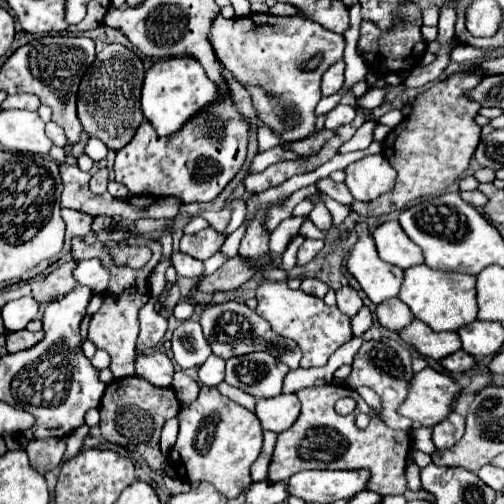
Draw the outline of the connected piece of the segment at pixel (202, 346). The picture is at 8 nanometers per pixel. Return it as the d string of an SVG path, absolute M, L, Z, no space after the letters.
M184 320L172 334L172 352L174 360L182 366L182 370L190 370L202 364L210 354L210 346L202 334L202 328L196 320Z

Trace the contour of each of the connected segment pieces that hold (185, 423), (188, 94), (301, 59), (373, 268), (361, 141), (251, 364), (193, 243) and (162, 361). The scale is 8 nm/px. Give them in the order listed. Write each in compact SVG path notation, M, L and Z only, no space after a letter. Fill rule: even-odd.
M202 386L198 398L188 408L180 410L178 422L178 440L168 454L178 476L182 470L190 482L210 482L226 498L236 498L252 484L250 466L262 448L262 430L254 424L252 412L222 396L216 388ZM176 456L180 462L176 462Z
M168 58L152 64L146 72L142 86L142 112L146 120L154 126L160 136L170 136L178 132L190 118L206 110L212 102L220 98L218 84L214 84L202 64L194 58Z
M218 16L210 28L210 42L216 52L216 58L234 72L234 76L246 84L252 92L254 108L262 124L270 126L282 136L282 142L294 142L316 132L314 108L320 102L320 78L328 66L336 60L342 60L344 36L334 34L312 20L304 18L270 18L248 16L226 20ZM314 54L322 56L322 62L316 70L302 70Z
M368 230L360 234L360 240L352 248L348 258L348 270L360 282L362 290L374 304L396 298L404 280L402 268L390 266L378 256Z
M366 121L353 135L353 137L340 146L338 152L352 152L352 150L364 150L373 142L373 130L376 127L376 122ZM372 132L372 134L370 134Z
M252 352L226 360L226 382L256 398L272 398L282 390L288 366L268 352Z
M206 228L198 234L184 234L180 240L180 250L192 258L208 260L214 252L220 250L224 236L218 234L214 228Z
M154 350L150 354L138 354L138 376L148 380L154 386L170 386L172 384L174 366L166 352Z

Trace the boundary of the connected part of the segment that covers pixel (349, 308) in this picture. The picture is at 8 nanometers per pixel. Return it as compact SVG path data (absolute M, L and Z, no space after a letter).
M342 286L340 290L336 290L336 300L338 300L338 308L346 316L354 316L362 308L362 298L352 286Z

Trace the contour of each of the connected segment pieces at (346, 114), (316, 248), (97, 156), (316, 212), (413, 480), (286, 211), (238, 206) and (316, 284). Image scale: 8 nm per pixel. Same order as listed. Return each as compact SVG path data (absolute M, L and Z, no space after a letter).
M338 104L338 106L334 106L334 108L326 114L326 128L328 128L328 130L336 130L336 128L352 122L354 116L356 116L354 106Z
M306 238L297 253L298 266L308 264L320 252L320 248L324 248L324 240L310 240L310 238Z
M88 140L88 144L86 144L86 154L88 154L92 160L100 162L100 160L106 158L108 148L106 148L100 140Z
M316 202L316 206L314 206L314 210L310 212L310 216L308 216L322 232L328 232L330 230L330 226L332 226L332 216L330 216L330 212L328 212L328 208L322 204L322 202Z
M410 464L410 466L406 468L406 480L408 480L408 488L410 488L412 492L422 490L422 484L420 484L420 468L418 468L416 464Z
M312 184L312 186L306 186L306 188L296 190L290 198L286 198L284 204L280 204L280 206L272 206L272 208L268 210L268 214L266 214L264 230L266 230L266 232L272 232L282 220L286 220L286 218L292 216L292 210L294 210L294 206L296 206L298 202L302 202L302 200L308 198L308 196L314 196L316 192L318 192L318 186Z
M238 200L238 202L232 202L232 222L228 222L228 226L226 226L226 230L222 232L224 236L228 236L230 232L234 232L240 224L242 224L242 220L244 220L244 200Z
M304 278L302 280L302 290L306 290L308 294L314 294L318 298L324 298L326 292L330 290L330 286L318 278Z

